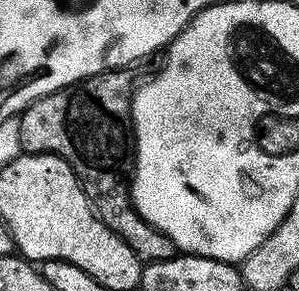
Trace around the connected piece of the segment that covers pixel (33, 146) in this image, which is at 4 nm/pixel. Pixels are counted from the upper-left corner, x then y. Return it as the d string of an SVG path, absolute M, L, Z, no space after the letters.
M125 69L106 71L88 80L93 95L85 99L85 159L69 136L69 99L65 91L41 97L19 116L19 145L26 155L58 155L76 171L94 211L131 248L142 264L171 261L179 252L161 231L156 231L133 205L131 176L137 153L133 138L133 92L135 82Z

